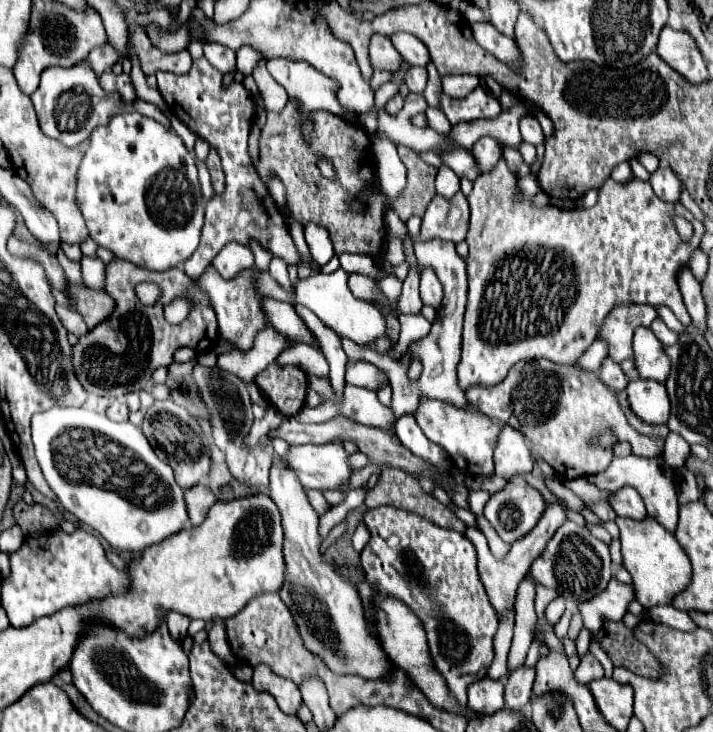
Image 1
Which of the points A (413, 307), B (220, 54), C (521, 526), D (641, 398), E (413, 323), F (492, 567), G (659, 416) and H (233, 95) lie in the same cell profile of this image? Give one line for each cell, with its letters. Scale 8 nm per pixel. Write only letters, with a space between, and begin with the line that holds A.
A
B
C
D G
E
F
H

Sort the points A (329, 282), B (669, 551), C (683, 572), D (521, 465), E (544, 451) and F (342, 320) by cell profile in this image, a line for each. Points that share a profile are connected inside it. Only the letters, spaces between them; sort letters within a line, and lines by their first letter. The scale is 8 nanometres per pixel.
A F
B C
D
E

